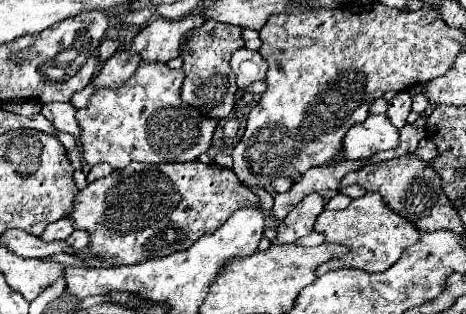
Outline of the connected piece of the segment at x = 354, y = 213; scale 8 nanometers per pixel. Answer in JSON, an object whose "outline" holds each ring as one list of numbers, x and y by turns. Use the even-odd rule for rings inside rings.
{"outline":[[366,193,364,197,354,199,350,203,350,207,346,207,342,211,326,211,324,209,316,217,314,231,324,233,328,243,352,247,350,253,344,255,342,259,332,259,332,261,326,261,324,265,320,265,316,269,318,275,324,275,324,273,334,271,334,269,342,269,342,267,362,269,362,271,372,271,372,273,386,271,390,265,394,265,402,257,402,253,410,245,418,243,422,237,422,233,416,229,416,225,412,225,408,219,400,217,396,211,392,211,384,203,380,193]]}

